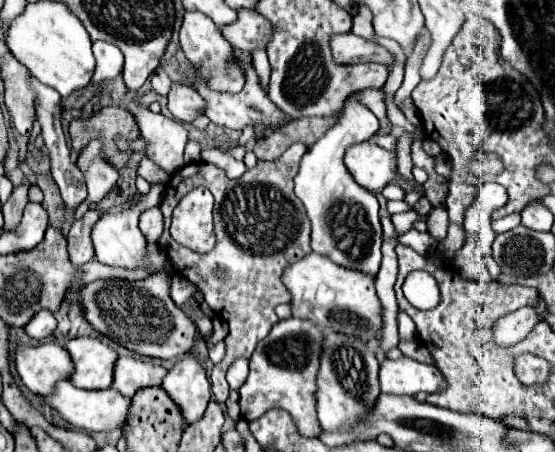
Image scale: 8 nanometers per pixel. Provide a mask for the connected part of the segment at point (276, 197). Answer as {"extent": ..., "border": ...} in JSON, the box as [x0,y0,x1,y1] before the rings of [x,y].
{"extent":[161,143,311,403],"border":[[[293,143],[279,159],[257,161],[253,169],[235,181],[227,179],[219,167],[209,167],[207,163],[189,163],[175,171],[165,185],[161,199],[165,227],[169,227],[171,213],[179,199],[197,185],[207,187],[219,201],[219,207],[215,207],[213,213],[217,243],[209,253],[199,255],[173,239],[165,251],[175,269],[179,269],[183,277],[199,287],[205,303],[229,325],[229,335],[225,339],[227,355],[211,373],[211,391],[219,403],[225,403],[229,397],[229,385],[225,379],[227,367],[237,357],[251,357],[257,341],[267,337],[273,325],[279,321],[273,311],[275,305],[291,301],[289,291],[281,283],[283,269],[311,251],[309,219],[303,203],[293,193],[293,177],[297,175],[299,161],[305,151],[307,147],[303,143]]]}

